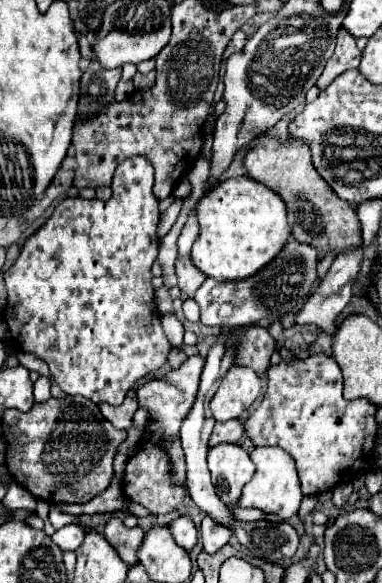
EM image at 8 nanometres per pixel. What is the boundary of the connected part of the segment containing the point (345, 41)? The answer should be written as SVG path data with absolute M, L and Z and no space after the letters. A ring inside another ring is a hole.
M341 28L339 34L337 34L335 54L331 56L331 60L327 62L321 78L317 80L317 88L325 90L339 74L343 74L349 68L357 68L359 58L361 58L361 52L355 46L355 38L345 28Z

